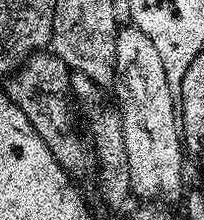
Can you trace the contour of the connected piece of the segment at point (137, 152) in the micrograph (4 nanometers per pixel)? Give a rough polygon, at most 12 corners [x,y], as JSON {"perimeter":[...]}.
{"perimeter":[[133,25],[118,32],[112,91],[130,189],[182,191],[176,91]]}

